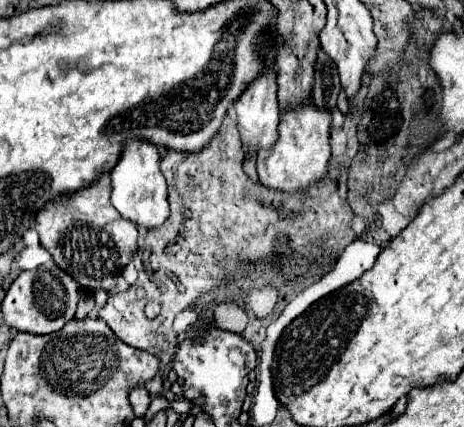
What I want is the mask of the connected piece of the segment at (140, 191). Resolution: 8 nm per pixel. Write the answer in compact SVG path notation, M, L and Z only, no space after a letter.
M131 139L127 147L123 147L123 155L119 157L119 163L111 171L111 203L113 207L127 219L135 221L137 225L143 225L147 229L159 227L169 217L169 203L167 203L167 185L165 177L159 171L159 149L153 143L147 143L147 139Z

